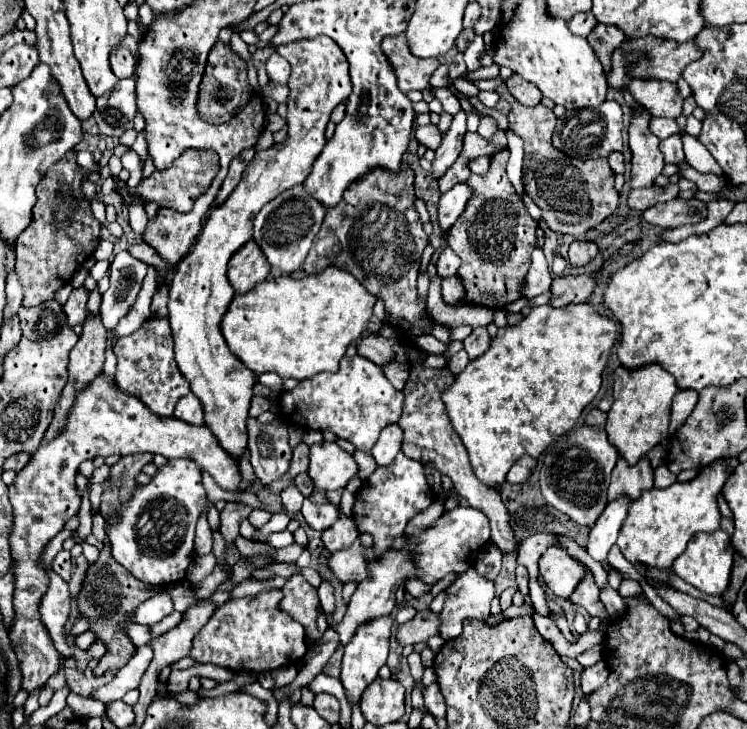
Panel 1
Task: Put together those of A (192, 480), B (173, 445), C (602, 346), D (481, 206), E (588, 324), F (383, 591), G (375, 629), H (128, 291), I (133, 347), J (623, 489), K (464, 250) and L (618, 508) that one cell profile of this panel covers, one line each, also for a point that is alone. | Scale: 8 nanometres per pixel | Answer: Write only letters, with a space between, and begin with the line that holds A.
A
B
C E
D K
F
G
H
I
J
L

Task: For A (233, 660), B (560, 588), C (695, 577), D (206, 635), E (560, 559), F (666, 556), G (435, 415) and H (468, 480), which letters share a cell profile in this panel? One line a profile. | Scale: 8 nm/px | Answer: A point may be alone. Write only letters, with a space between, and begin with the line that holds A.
A D
B E
C
F
G H

